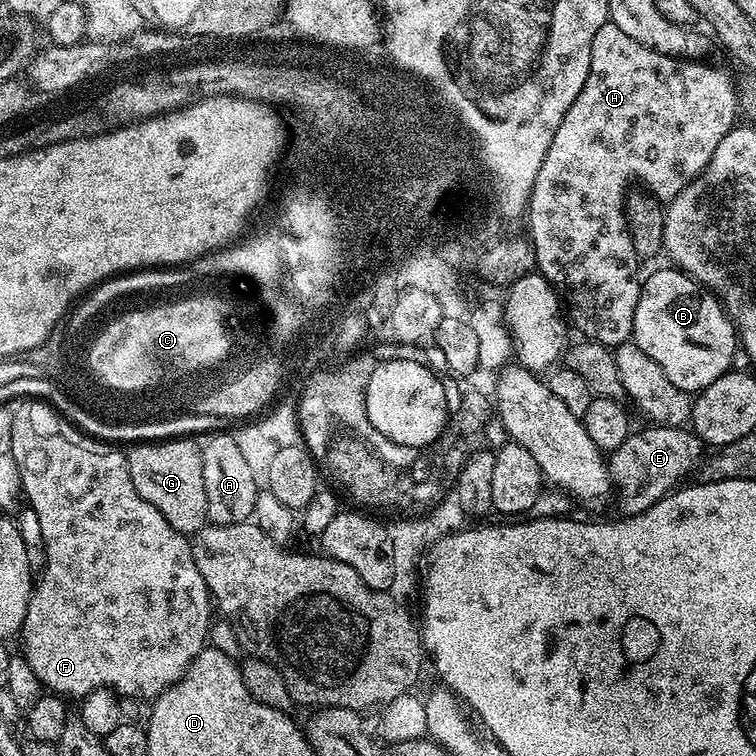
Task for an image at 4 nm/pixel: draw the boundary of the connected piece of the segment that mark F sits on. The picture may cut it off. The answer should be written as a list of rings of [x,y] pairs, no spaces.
[[[24,398],[20,405],[12,408],[13,430],[10,432],[10,447],[17,469],[20,472],[20,486],[27,507],[38,514],[38,522],[42,526],[44,539],[44,567],[39,569],[38,579],[32,589],[32,597],[26,606],[26,618],[18,633],[19,651],[24,660],[30,662],[30,670],[38,674],[41,685],[49,693],[61,698],[77,696],[83,698],[100,688],[111,689],[117,697],[137,696],[145,702],[151,701],[168,689],[169,684],[175,684],[183,676],[190,662],[210,640],[210,629],[214,623],[214,601],[208,591],[202,574],[198,574],[198,566],[194,562],[194,554],[189,537],[185,533],[174,530],[170,522],[138,490],[134,490],[134,482],[128,473],[128,457],[119,452],[117,445],[95,439],[81,431],[71,420],[67,420],[57,412],[50,403],[39,398]]]

